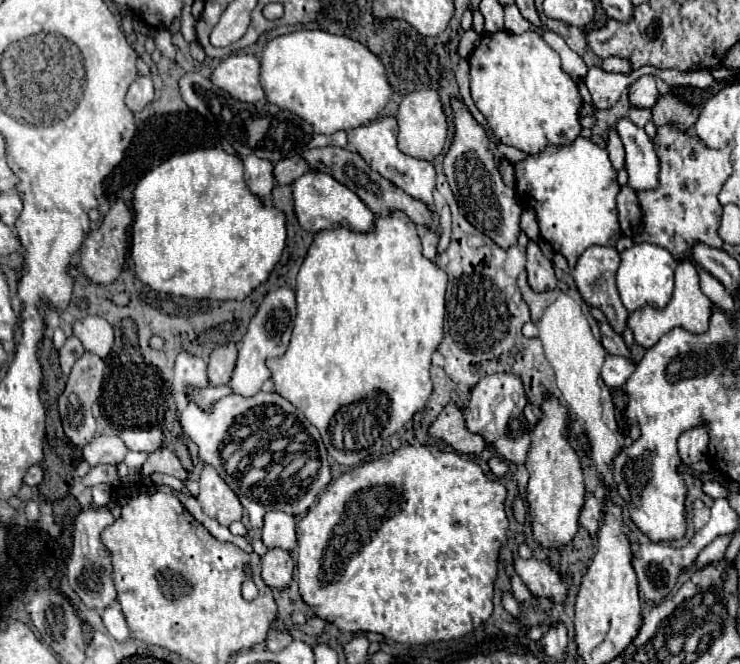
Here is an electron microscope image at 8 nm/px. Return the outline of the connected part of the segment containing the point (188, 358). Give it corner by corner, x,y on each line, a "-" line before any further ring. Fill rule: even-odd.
182,351
176,357
174,365
174,391
184,391
184,385
208,385
206,377
206,361
202,357
196,357
192,353

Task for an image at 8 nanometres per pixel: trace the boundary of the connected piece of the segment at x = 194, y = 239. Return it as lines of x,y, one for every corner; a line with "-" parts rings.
210,147
210,149
196,149
170,157
170,161
164,161
162,165
154,167
150,173
146,173
138,185
134,187
134,197
132,197
132,211
134,211
134,223
132,223
132,261
134,261
134,271
140,277
140,281
144,285
148,285
154,291
160,293
168,293
168,295
180,295
180,297
192,297
192,299
244,299
246,295
250,295
258,285
262,285
270,271
274,269
274,265
278,263
282,251
284,251
284,241
286,241
286,221
284,215
262,203
262,199
254,197
246,183
244,183
244,167
240,157
228,155
224,149
218,147

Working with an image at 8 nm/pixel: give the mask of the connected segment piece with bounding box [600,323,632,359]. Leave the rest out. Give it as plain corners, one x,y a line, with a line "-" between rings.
600,323
600,341
602,341
602,347
606,349
606,353
610,355
622,355
622,357
632,357
628,347
624,345
622,337
618,337
618,333
614,333
614,329
608,325
608,323

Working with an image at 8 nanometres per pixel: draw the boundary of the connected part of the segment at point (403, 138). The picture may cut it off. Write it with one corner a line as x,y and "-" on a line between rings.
420,89
414,93
408,93
398,109
398,149
402,149
402,153
418,157
418,159
426,159
432,161
436,155
442,153
444,143
446,143
446,135
448,135
448,123
446,123
446,115
440,103
440,95
436,89

